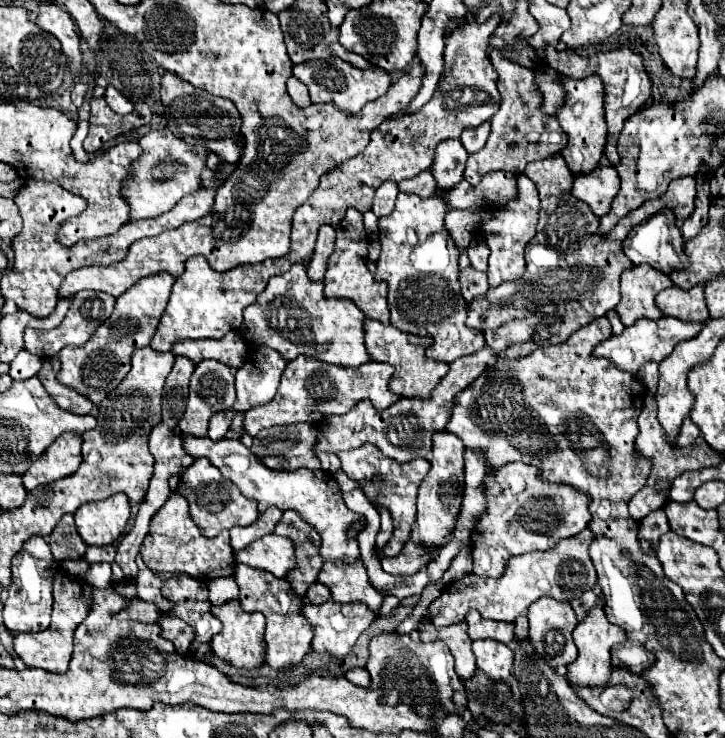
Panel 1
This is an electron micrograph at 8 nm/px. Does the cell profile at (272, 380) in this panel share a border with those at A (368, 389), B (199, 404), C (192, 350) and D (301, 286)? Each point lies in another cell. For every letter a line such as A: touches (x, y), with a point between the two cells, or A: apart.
A: touches (276, 391)
B: touches (235, 391)
C: touches (244, 359)
D: touches (270, 348)

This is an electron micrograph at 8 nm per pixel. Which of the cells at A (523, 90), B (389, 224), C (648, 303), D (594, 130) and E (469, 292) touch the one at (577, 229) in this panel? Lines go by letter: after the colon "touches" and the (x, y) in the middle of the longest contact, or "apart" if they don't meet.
A: touches (539, 160)
B: touches (469, 325)
C: touches (619, 284)
D: touches (566, 165)
E: touches (479, 296)

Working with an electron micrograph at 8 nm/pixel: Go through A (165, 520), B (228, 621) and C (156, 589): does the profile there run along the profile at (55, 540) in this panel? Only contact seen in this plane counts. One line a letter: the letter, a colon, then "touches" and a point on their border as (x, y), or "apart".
A: apart
B: apart
C: apart

